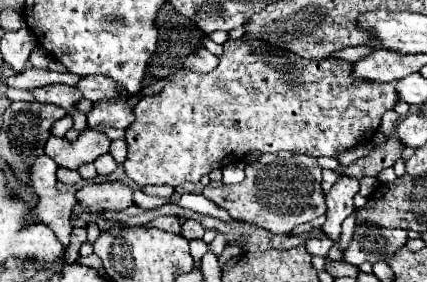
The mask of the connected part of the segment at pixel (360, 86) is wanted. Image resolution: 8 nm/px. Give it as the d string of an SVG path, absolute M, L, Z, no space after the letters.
M239 37L239 39L227 39L223 45L223 55L219 59L219 65L211 73L195 73L191 69L177 69L173 79L161 89L157 95L143 95L139 103L135 105L135 123L129 125L127 133L127 161L125 161L125 173L139 183L145 185L183 185L185 181L197 183L203 175L209 175L213 169L221 169L229 163L237 163L247 155L249 151L261 151L261 153L275 153L275 151L293 151L293 153L305 153L311 157L335 157L341 151L365 145L373 133L381 125L381 117L385 111L393 109L397 105L397 81L393 83L369 83L367 79L353 79L353 63L343 59L301 59L299 55L293 55L291 51L279 51L279 47L273 47L261 39L255 37Z

